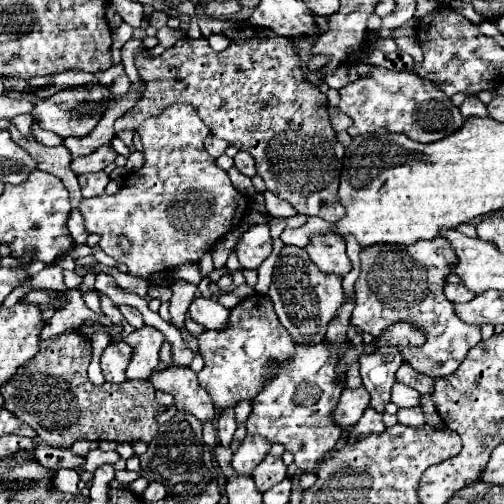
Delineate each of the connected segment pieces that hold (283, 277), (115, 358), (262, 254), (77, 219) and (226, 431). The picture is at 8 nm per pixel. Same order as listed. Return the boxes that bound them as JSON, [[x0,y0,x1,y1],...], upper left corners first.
[[268,245,344,345],[102,343,132,383],[236,223,272,269],[68,209,86,243],[217,409,236,445]]

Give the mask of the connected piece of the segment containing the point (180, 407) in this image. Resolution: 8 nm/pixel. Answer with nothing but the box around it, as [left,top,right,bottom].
[150,367,216,425]

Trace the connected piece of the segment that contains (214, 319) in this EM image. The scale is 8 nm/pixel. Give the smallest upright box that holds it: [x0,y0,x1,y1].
[190,297,230,329]

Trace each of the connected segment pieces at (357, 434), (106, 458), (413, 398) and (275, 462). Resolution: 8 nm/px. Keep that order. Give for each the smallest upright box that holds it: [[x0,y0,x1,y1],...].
[[348,407,386,443],[82,449,120,471],[392,383,422,407],[252,455,286,493]]

